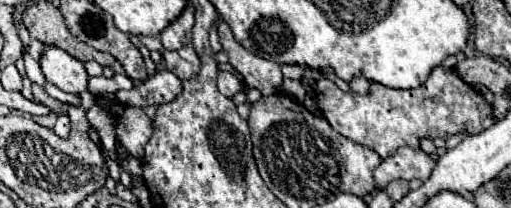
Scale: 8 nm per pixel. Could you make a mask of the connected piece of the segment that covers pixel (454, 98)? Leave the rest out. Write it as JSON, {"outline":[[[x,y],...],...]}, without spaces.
{"outline":[[[437,66],[425,84],[421,84],[415,90],[395,90],[395,88],[387,88],[381,86],[379,82],[369,82],[369,92],[367,94],[357,94],[357,92],[343,92],[337,84],[333,84],[329,78],[321,78],[317,80],[315,86],[315,98],[317,104],[323,112],[323,116],[329,120],[329,124],[333,126],[333,130],[337,130],[339,134],[351,138],[357,144],[363,144],[371,150],[375,150],[381,158],[389,158],[395,154],[397,148],[401,146],[411,146],[417,148],[421,138],[437,138],[441,136],[443,140],[447,140],[453,134],[479,134],[483,130],[487,130],[493,122],[493,108],[489,102],[485,102],[485,98],[473,90],[469,84],[465,84],[455,70],[443,70],[441,66]]]}

